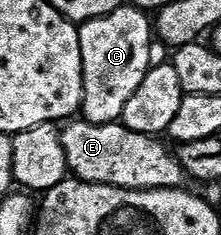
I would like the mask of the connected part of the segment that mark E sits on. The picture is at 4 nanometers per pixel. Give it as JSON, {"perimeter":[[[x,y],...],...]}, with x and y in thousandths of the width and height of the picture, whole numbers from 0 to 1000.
{"perimeter":[[[335,515],[303,540],[317,545],[281,557],[281,613],[299,702],[330,757],[362,762],[380,779],[448,779],[584,813],[783,813],[837,783],[824,774],[846,774],[846,736],[814,702],[801,655],[783,638],[765,643],[733,613],[729,587],[597,566],[597,549],[552,536],[548,519],[434,532],[385,515]]]}

